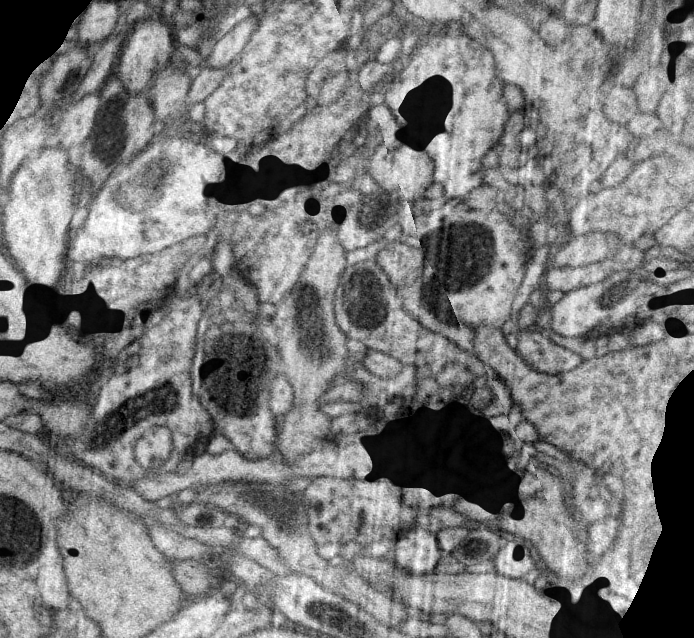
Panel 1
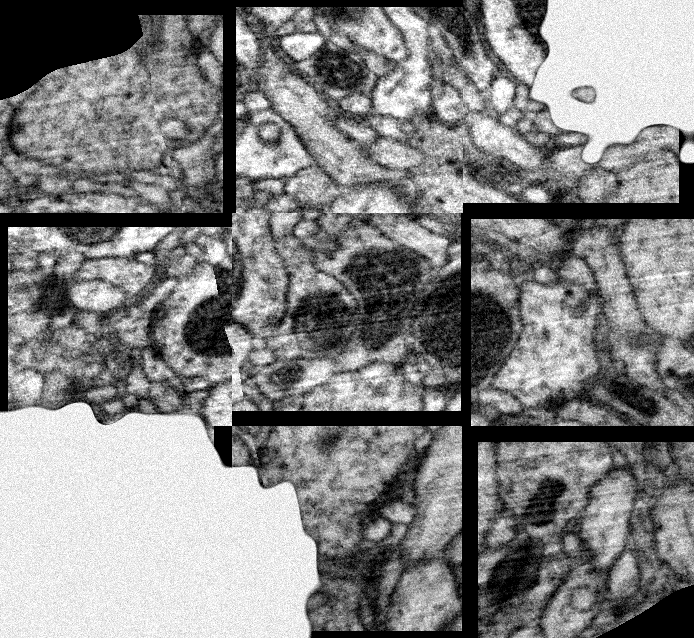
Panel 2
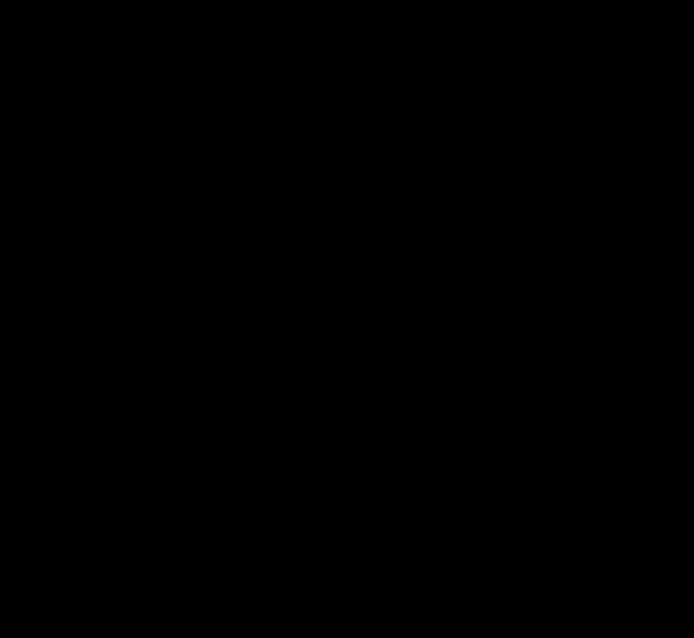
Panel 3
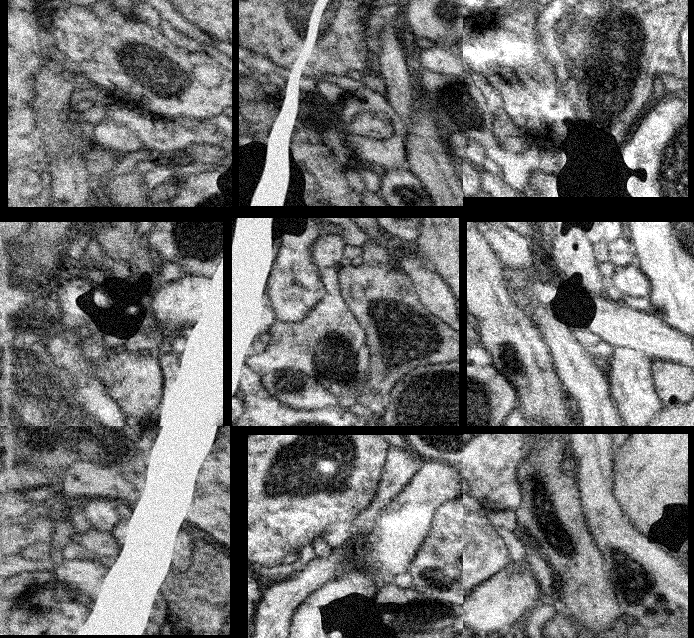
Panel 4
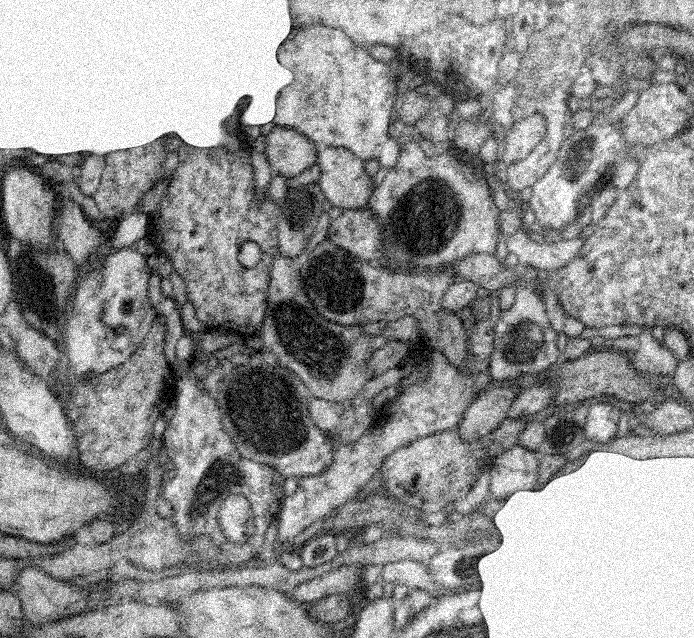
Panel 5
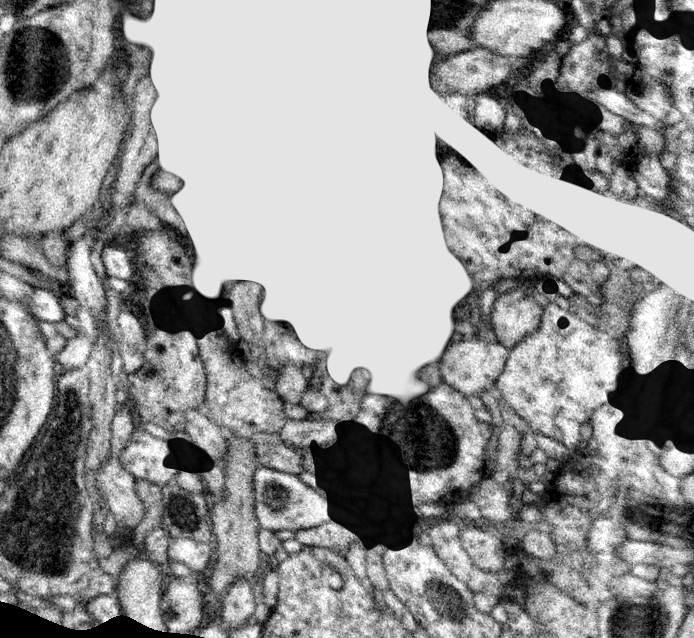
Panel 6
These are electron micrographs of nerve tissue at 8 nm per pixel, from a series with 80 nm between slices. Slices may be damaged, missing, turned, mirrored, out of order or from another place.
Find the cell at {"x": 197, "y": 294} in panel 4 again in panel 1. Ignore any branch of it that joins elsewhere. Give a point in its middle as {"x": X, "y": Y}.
{"x": 408, "y": 177}

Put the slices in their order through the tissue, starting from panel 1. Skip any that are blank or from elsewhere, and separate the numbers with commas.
1, 5, 6, 2, 4

